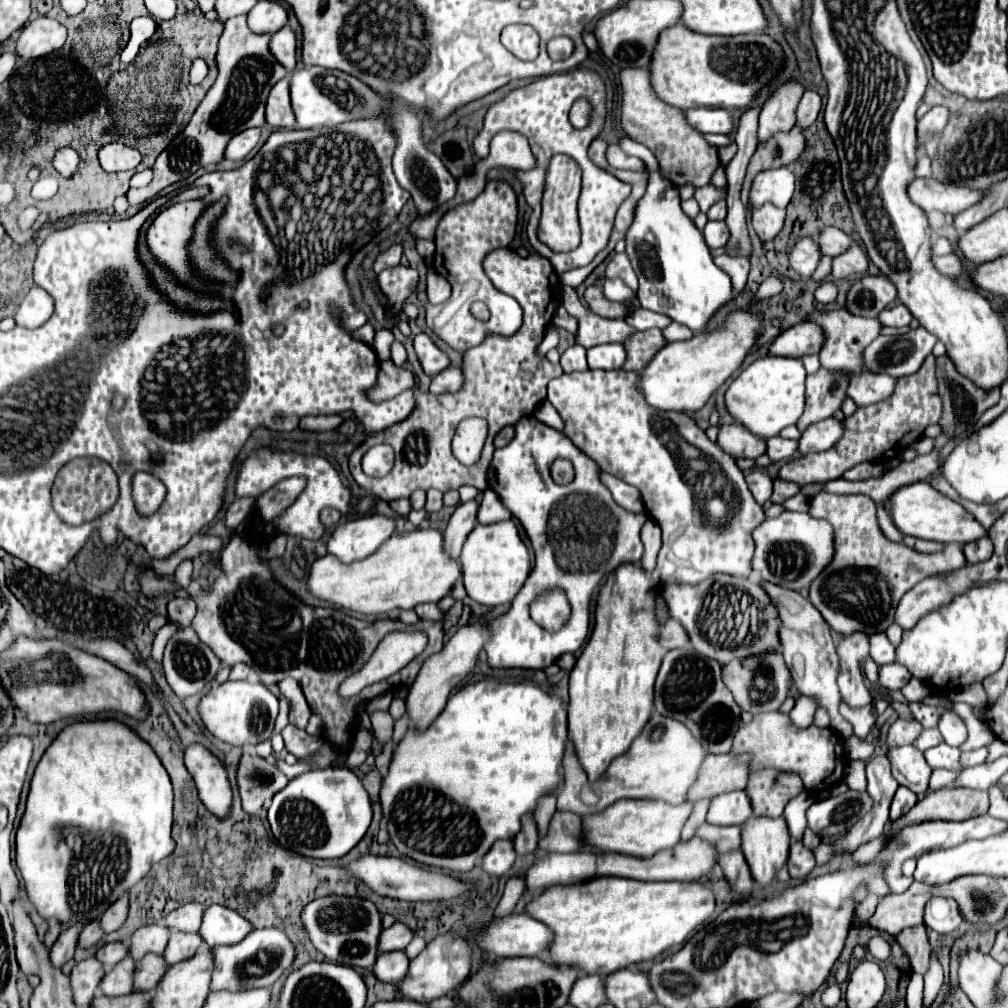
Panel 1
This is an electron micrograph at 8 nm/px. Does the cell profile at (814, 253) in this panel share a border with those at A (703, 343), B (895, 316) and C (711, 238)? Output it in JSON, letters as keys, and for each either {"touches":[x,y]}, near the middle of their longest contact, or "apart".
{"A":"apart","B":"apart","C":"apart"}

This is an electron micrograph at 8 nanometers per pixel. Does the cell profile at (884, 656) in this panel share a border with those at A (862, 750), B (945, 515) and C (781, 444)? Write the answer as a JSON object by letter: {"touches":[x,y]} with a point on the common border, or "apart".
{"A":"apart","B":"apart","C":"apart"}

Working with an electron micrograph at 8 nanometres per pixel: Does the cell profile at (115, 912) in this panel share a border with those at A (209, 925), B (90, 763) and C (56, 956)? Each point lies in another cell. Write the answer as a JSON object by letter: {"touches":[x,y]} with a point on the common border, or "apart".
{"A":"apart","B":{"touches":[113,903]},"C":"apart"}

